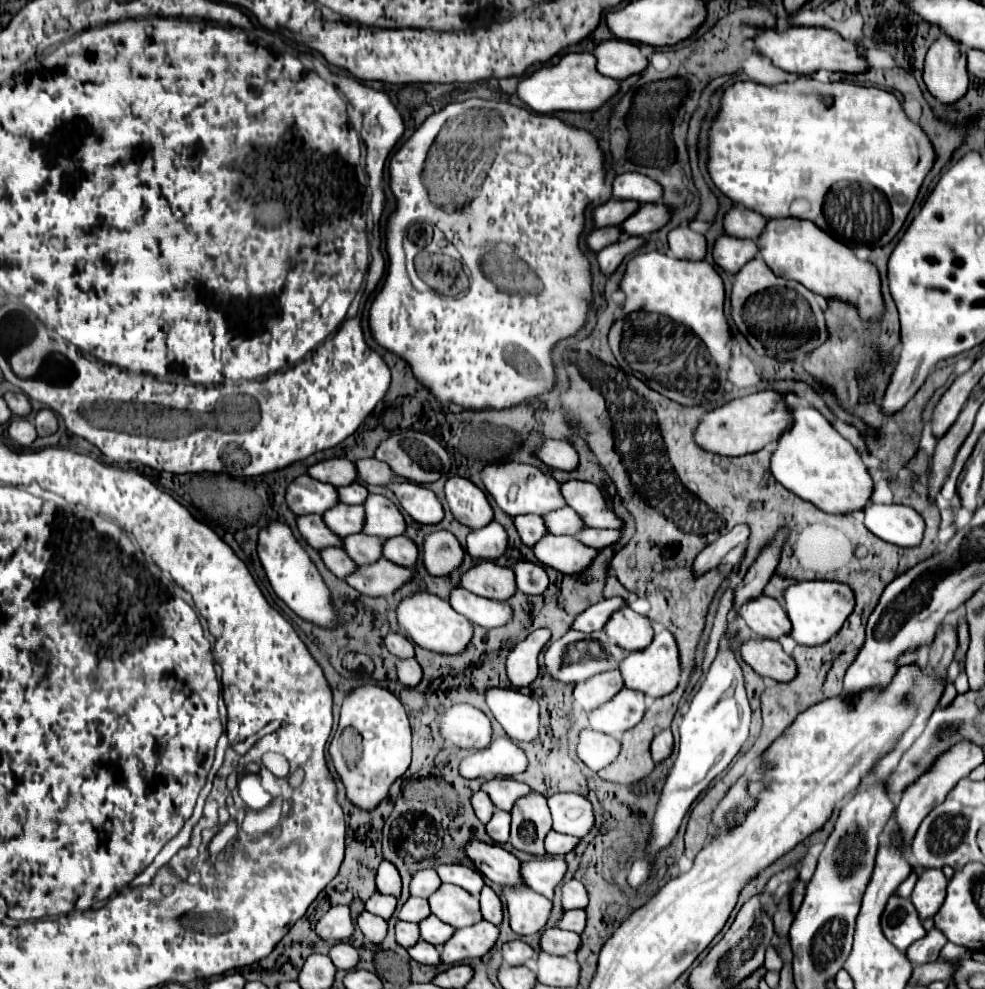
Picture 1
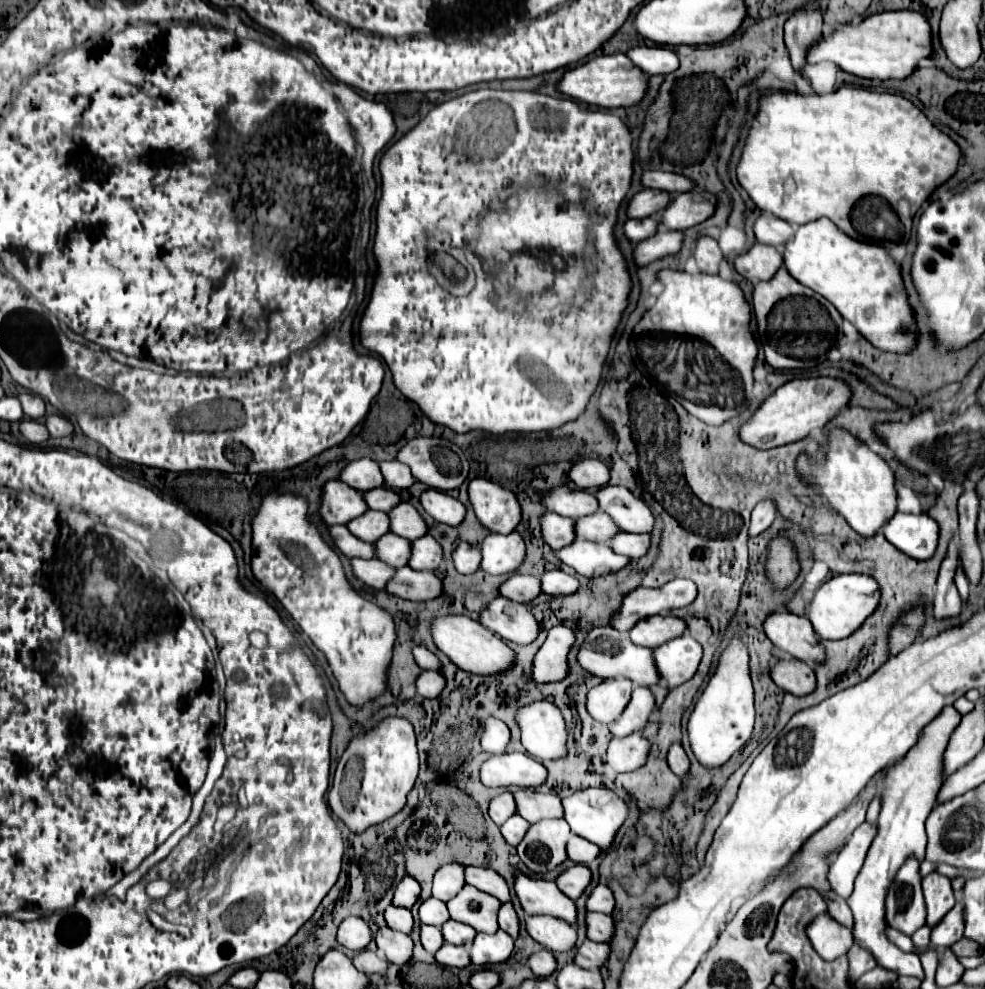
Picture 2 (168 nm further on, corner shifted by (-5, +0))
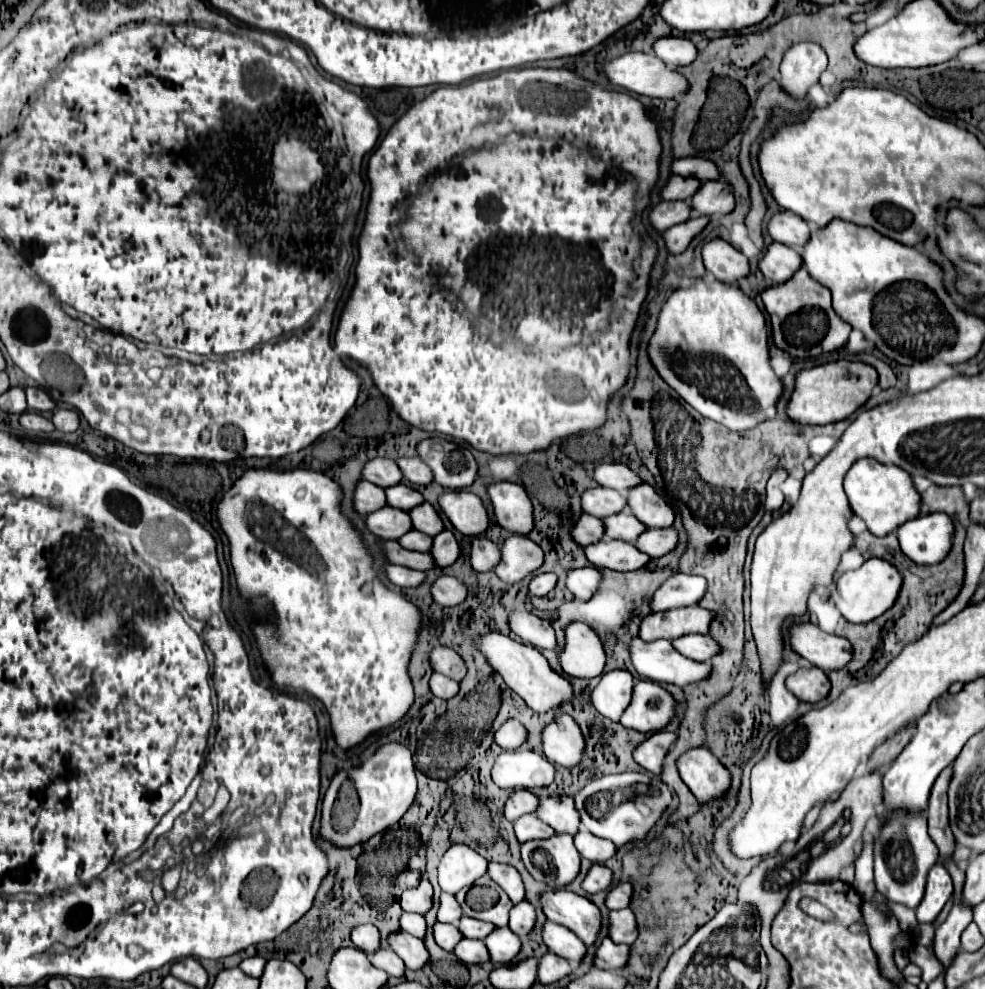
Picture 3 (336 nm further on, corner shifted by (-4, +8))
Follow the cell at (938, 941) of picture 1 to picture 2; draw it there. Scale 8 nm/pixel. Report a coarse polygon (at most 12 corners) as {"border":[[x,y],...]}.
{"border":[[957,903],[931,931],[933,947],[963,937],[965,907]]}

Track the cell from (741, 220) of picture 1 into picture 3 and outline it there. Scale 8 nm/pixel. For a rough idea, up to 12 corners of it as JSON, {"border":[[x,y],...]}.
{"border":[[788,211],[768,221],[774,241],[800,251],[810,227]]}

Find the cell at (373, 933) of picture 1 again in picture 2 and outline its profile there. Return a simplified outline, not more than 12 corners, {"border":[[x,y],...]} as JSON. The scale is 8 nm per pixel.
{"border":[[381,927],[377,947],[395,965],[407,965],[413,955],[409,935]]}

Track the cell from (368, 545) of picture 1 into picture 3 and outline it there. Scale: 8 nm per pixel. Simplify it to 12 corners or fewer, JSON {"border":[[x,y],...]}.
{"border":[[410,529],[398,539],[404,549],[426,553],[432,537]]}

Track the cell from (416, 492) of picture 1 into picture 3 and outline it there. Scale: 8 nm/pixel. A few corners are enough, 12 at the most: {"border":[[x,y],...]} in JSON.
{"border":[[446,491],[438,505],[454,529],[476,537],[488,527],[480,497]]}

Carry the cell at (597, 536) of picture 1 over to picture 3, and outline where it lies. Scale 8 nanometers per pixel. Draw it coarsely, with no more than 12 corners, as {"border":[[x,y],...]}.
{"border":[[646,529],[632,541],[642,553],[662,557],[674,549],[678,533]]}

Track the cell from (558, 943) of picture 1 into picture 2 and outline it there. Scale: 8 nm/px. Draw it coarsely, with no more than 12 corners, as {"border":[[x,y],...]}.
{"border":[[589,939],[579,947],[575,963],[601,969],[609,959],[607,943]]}

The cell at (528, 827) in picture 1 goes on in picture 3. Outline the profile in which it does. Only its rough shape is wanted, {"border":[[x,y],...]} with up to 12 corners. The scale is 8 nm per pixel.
{"border":[[566,833],[526,841],[528,873],[554,889],[568,885],[580,855]]}

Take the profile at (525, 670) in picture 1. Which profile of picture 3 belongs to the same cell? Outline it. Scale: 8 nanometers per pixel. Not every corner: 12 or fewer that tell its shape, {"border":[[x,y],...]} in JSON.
{"border":[[586,623],[566,627],[558,651],[570,677],[596,677],[604,649]]}

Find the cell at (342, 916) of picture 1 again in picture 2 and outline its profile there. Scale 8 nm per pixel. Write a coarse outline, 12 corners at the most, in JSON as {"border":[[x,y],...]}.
{"border":[[359,917],[339,925],[337,941],[359,953],[371,943],[371,929]]}

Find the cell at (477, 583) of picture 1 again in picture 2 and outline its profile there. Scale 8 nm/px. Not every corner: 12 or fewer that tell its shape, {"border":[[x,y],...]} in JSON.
{"border":[[511,575],[501,595],[529,605],[541,591],[541,579]]}

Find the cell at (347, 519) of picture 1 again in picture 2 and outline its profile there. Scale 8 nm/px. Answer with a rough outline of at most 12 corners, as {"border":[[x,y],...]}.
{"border":[[367,511],[347,527],[361,541],[375,543],[389,533],[389,515]]}

